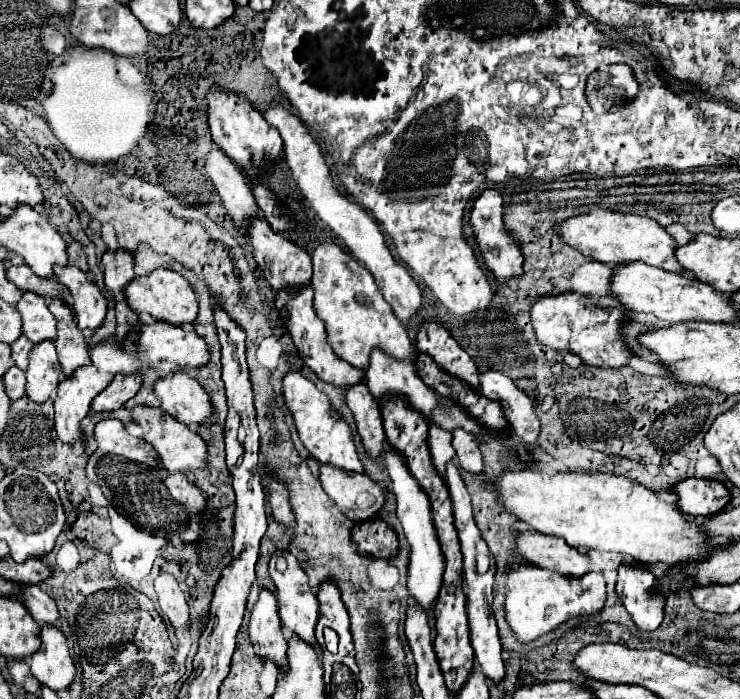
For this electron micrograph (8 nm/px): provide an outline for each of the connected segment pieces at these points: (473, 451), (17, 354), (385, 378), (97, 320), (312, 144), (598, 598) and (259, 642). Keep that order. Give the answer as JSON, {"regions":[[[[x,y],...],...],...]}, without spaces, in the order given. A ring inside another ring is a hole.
{"regions":[[[[465,430],[453,432],[453,448],[457,452],[459,466],[469,474],[483,474],[483,456],[479,452],[479,446],[475,438]]],[[[21,336],[17,342],[11,344],[11,354],[13,354],[13,360],[15,360],[15,366],[17,366],[17,368],[27,370],[27,366],[29,366],[27,358],[29,358],[31,346],[33,346],[33,342],[27,340],[25,336]]],[[[373,350],[365,378],[371,394],[377,400],[389,398],[393,394],[407,396],[409,404],[431,420],[431,410],[437,406],[439,396],[421,382],[411,362],[387,358],[387,354],[381,350]]],[[[55,266],[55,278],[59,284],[69,288],[71,298],[75,300],[71,304],[77,314],[79,328],[97,330],[107,316],[107,300],[101,290],[75,266]]],[[[281,104],[269,108],[265,114],[265,120],[275,126],[283,138],[283,148],[285,148],[285,160],[287,166],[295,178],[295,182],[301,188],[301,194],[305,196],[305,200],[313,206],[313,210],[317,212],[317,216],[331,226],[331,230],[343,238],[343,242],[347,244],[347,248],[351,250],[351,254],[363,262],[363,266],[373,274],[381,294],[385,296],[385,300],[391,304],[395,316],[407,324],[411,316],[415,316],[417,308],[421,306],[421,290],[417,286],[417,282],[411,278],[409,270],[393,258],[391,250],[385,244],[385,236],[379,228],[379,224],[365,212],[365,208],[361,208],[359,204],[351,202],[349,198],[345,198],[333,184],[331,178],[331,170],[325,164],[323,152],[319,148],[319,144],[313,140],[313,136],[309,134],[309,130],[305,128],[305,124],[293,116],[289,110],[285,110]]],[[[509,556],[509,580],[505,584],[505,620],[509,628],[515,632],[517,642],[529,644],[565,624],[577,616],[591,616],[603,610],[607,592],[603,588],[603,574],[589,572],[583,578],[571,578],[561,572],[547,572],[521,558]]],[[[261,590],[257,604],[249,618],[249,638],[255,654],[263,660],[271,660],[275,666],[285,670],[287,666],[287,640],[281,630],[277,602],[269,590]]]]}

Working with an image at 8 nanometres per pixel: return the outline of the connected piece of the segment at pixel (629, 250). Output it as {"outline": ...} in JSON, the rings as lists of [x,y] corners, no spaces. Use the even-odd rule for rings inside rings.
{"outline":[[[595,208],[585,216],[575,216],[557,224],[555,230],[561,234],[563,242],[577,248],[583,256],[603,264],[617,266],[627,262],[645,262],[645,264],[663,268],[667,272],[683,272],[683,266],[679,266],[675,258],[677,242],[667,234],[663,226],[659,226],[655,220],[645,216],[615,214],[609,210]]]}

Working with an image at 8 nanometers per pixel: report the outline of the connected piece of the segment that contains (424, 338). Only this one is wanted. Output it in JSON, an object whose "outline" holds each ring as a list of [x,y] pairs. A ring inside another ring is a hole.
{"outline":[[[423,322],[417,332],[415,346],[421,352],[429,354],[445,372],[461,378],[471,388],[479,390],[479,372],[475,362],[465,350],[459,348],[459,344],[445,326],[437,322]]]}

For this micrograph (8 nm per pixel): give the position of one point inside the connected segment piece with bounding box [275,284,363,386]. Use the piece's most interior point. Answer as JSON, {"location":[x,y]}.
{"location":[295,307]}

